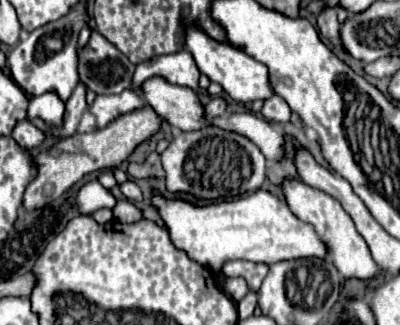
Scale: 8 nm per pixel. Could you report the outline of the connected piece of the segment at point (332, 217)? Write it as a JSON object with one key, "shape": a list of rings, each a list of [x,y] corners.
{"shape":[[[286,178],[282,182],[282,194],[284,194],[290,210],[300,220],[310,222],[314,226],[314,230],[318,232],[318,236],[322,238],[322,242],[326,242],[328,260],[342,272],[342,276],[346,280],[348,278],[368,280],[368,278],[374,278],[378,274],[378,266],[374,264],[364,238],[358,234],[352,218],[344,212],[342,204],[336,198],[332,198],[326,192],[322,192],[318,188],[312,188],[312,186],[308,186],[308,184],[304,184],[302,180],[296,180],[296,178]]]}

